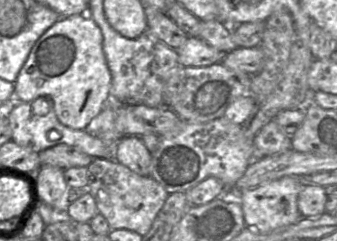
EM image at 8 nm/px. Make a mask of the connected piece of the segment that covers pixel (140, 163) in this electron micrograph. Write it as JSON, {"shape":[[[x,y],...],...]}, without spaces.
{"shape":[[[139,136],[122,137],[115,144],[115,160],[138,175],[150,175],[151,153]]]}

